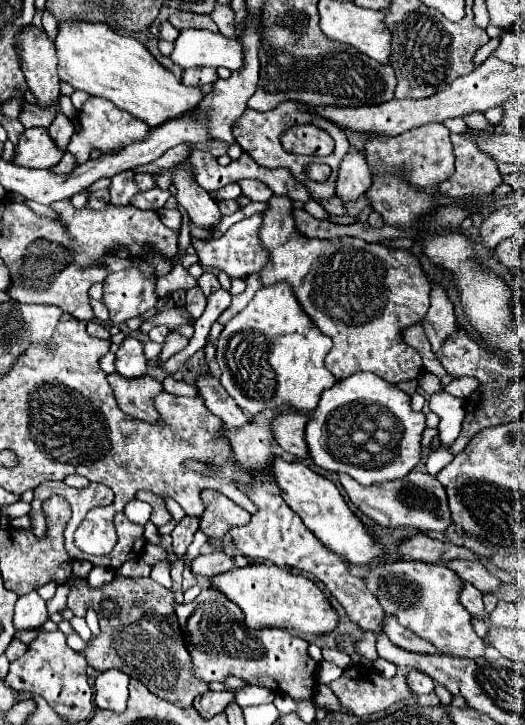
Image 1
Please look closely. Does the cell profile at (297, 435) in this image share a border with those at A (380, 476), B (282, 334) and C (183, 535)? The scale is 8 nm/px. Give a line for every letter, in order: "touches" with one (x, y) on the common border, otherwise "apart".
A: touches (304, 437)
B: touches (297, 411)
C: apart

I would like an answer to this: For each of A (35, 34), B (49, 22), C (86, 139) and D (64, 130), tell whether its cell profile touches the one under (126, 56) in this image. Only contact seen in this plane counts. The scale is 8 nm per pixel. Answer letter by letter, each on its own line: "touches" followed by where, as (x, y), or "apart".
A: touches (57, 62)
B: touches (57, 32)
C: touches (122, 109)
D: apart

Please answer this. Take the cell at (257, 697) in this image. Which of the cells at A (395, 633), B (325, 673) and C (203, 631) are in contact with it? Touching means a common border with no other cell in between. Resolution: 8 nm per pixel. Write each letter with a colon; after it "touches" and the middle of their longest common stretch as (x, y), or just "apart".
A: apart
B: apart
C: touches (263, 685)

